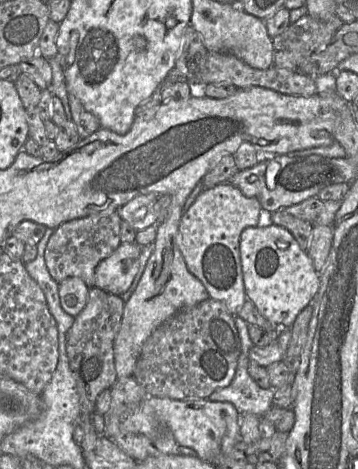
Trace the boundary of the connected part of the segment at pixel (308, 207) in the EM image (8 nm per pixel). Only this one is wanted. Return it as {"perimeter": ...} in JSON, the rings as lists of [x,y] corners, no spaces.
{"perimeter":[[[317,196],[291,205],[283,210],[313,226],[333,225],[342,201],[322,201]]]}

